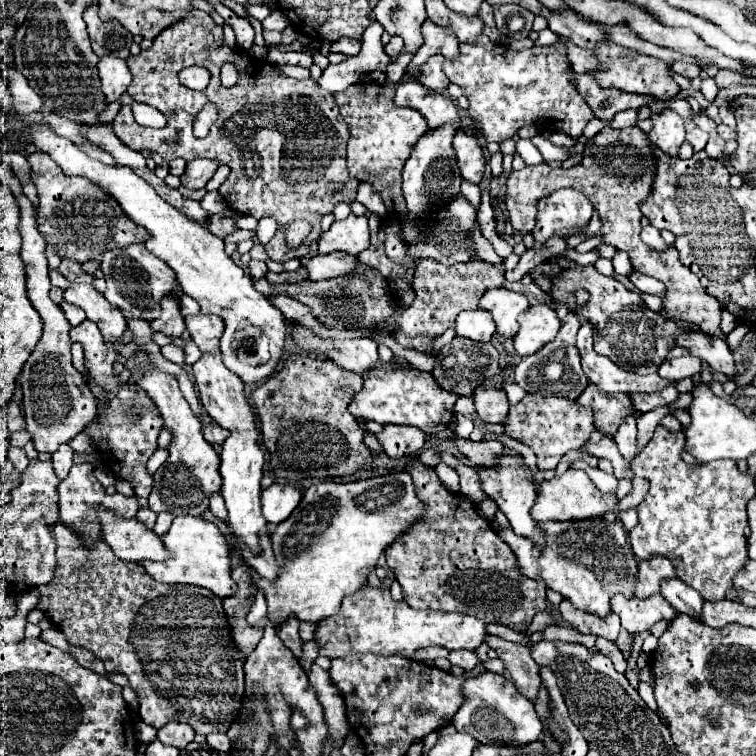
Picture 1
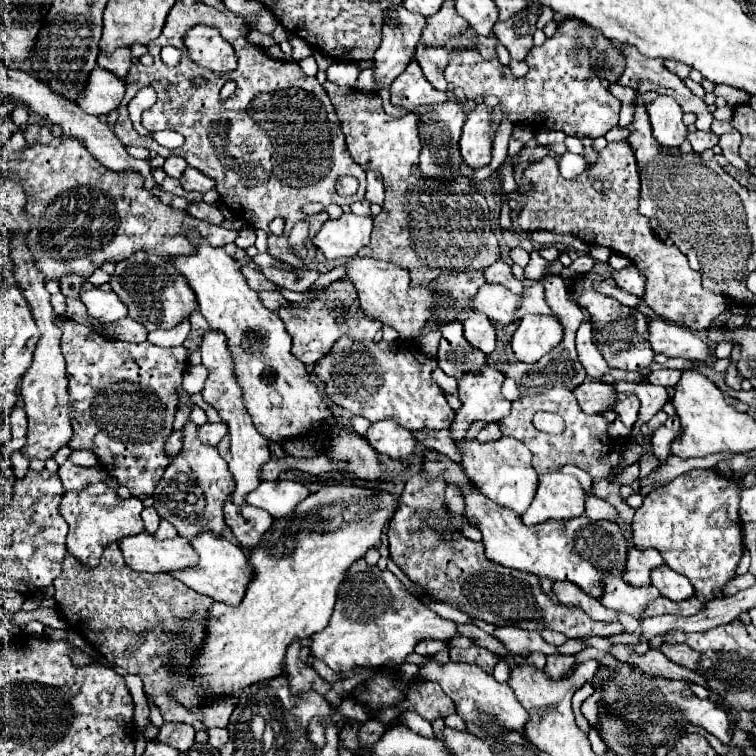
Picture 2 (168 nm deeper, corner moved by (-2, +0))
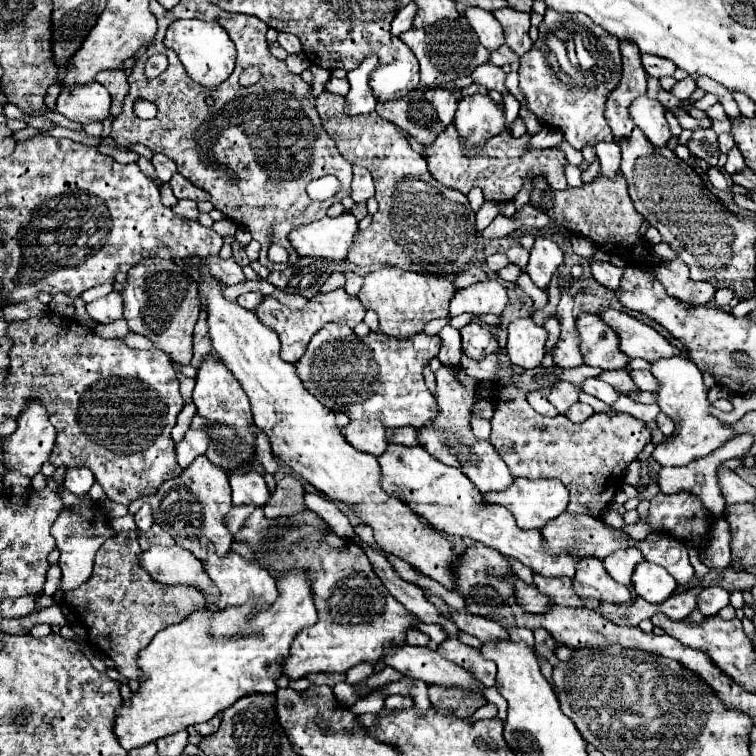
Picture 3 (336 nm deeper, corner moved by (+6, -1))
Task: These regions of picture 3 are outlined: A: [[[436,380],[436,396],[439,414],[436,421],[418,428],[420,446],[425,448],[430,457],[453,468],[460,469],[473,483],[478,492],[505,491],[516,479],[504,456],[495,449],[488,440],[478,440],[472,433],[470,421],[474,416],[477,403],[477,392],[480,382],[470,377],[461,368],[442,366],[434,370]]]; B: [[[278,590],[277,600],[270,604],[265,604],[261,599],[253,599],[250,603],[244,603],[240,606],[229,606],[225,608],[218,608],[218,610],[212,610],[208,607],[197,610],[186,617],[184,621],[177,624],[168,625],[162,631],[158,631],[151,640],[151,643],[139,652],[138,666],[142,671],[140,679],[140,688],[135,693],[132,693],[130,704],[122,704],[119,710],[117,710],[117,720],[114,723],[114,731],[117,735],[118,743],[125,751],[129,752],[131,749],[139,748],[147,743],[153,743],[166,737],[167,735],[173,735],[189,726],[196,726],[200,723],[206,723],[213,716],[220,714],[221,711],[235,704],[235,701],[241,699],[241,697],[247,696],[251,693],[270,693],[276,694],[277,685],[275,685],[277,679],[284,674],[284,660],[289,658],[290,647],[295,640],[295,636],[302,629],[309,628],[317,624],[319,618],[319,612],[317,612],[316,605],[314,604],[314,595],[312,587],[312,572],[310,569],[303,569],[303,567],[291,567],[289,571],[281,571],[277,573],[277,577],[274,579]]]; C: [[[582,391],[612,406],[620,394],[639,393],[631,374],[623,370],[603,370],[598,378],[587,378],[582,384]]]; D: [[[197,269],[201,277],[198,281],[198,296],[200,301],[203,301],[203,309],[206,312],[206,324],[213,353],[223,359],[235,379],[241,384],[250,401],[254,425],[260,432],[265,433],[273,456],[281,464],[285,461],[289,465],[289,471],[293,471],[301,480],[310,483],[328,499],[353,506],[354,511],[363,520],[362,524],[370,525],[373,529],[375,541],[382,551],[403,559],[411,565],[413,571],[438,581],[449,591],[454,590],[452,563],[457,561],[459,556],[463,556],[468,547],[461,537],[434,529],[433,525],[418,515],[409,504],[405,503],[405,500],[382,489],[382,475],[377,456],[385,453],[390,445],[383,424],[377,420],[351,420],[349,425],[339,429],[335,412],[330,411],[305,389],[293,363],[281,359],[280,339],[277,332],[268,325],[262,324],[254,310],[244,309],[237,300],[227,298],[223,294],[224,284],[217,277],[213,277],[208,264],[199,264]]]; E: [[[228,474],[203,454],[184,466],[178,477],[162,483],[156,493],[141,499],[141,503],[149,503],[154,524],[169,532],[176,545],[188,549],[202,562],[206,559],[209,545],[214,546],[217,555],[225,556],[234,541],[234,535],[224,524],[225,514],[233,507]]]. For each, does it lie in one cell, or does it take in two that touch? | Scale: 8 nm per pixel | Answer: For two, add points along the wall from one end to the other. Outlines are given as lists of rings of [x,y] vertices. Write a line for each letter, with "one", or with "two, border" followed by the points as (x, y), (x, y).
A: one
B: one
C: two, border (598, 378), (610, 384), (620, 393)
D: two, border (341, 429), (342, 435), (355, 448), (376, 456)
E: one

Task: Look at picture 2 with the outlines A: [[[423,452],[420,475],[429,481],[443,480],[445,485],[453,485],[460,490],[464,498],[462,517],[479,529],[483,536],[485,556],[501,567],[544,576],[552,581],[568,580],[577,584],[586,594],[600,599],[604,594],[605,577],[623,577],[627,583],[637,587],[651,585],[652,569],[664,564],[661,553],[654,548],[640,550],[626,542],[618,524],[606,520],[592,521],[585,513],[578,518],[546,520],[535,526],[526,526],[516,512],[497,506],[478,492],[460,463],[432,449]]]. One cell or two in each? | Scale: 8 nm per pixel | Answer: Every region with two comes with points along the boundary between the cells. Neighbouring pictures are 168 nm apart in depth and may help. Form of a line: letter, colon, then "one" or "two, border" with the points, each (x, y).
A: two, border (629, 544), (627, 546), (623, 577)

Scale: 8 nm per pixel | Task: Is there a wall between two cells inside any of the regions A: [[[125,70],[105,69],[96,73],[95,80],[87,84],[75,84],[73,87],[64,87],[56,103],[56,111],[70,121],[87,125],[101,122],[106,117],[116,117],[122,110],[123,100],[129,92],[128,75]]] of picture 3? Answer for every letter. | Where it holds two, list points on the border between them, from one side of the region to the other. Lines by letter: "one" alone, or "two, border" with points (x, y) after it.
A: two, border (95, 80), (109, 94), (111, 99), (110, 115)

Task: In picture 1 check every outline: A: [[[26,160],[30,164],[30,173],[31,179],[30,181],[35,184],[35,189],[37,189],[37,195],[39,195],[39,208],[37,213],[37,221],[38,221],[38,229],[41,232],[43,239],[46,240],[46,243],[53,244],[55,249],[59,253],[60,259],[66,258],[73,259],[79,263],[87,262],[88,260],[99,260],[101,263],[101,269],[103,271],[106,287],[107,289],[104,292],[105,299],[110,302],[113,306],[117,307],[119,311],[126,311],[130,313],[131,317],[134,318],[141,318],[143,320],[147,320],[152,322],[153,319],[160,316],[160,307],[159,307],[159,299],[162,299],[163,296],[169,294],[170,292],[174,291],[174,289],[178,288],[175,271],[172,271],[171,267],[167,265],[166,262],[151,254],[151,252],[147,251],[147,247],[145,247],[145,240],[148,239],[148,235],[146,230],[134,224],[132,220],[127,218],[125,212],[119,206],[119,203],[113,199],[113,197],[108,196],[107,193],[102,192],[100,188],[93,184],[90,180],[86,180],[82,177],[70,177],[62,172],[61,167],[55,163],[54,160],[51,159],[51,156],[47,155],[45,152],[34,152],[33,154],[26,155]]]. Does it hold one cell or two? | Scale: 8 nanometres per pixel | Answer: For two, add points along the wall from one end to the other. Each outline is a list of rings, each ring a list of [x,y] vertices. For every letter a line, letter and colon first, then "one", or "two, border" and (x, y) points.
A: two, border (143, 243), (130, 243), (124, 247), (109, 248), (99, 259)

